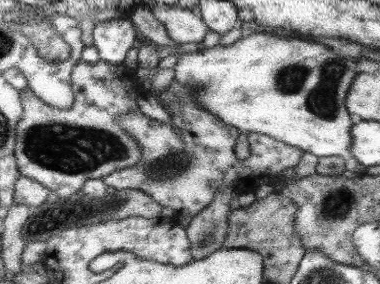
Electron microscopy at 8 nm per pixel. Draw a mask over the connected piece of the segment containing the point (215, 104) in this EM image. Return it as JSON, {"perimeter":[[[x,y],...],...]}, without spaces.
{"perimeter":[[[265,33],[241,37],[230,45],[214,45],[201,52],[183,53],[176,62],[174,80],[196,88],[199,109],[237,129],[239,133],[263,134],[316,157],[348,157],[352,138],[352,117],[345,107],[345,93],[356,74],[351,58],[335,56],[325,45],[306,38],[281,38]]]}

